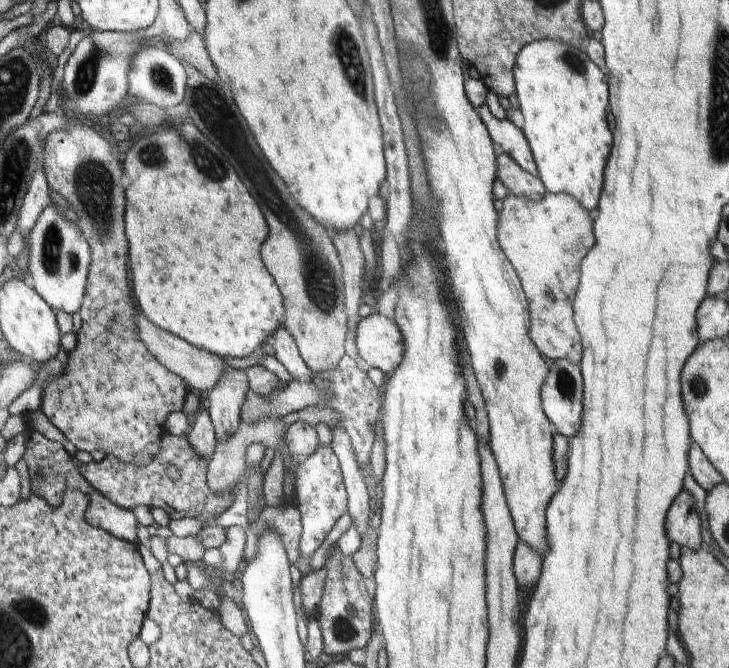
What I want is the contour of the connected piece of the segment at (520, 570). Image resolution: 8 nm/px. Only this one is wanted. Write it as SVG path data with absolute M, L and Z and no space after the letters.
M517 542L513 556L513 576L517 580L517 586L535 586L541 578L541 566L543 558L525 542Z

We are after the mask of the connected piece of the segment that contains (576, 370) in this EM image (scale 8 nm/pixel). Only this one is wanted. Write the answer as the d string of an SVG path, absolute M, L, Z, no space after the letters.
M569 360L549 362L549 374L541 386L543 414L567 440L577 436L583 412L581 368Z

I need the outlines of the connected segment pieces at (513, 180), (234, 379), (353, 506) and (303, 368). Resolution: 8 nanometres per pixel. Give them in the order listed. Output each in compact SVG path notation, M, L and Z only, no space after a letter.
M497 152L497 180L505 186L507 194L513 194L517 198L529 198L529 200L541 200L547 192L539 176L533 176L519 168L511 156Z
M227 368L221 376L221 380L217 382L217 386L211 390L211 392L205 392L205 398L209 398L209 418L211 418L211 426L213 426L213 432L215 432L215 442L227 442L241 426L241 404L245 400L245 394L249 390L249 384L247 384L247 376L245 376L245 370L233 370L233 368Z
M335 426L335 428L331 428L331 432L333 432L331 450L339 460L343 484L345 484L345 492L347 492L347 512L349 512L351 522L355 524L355 530L363 538L369 530L369 518L373 516L369 512L369 496L367 496L365 484L363 484L363 470L355 462L351 440L345 434L345 430Z
M281 326L279 330L275 330L275 334L271 334L265 342L269 342L273 346L275 358L285 366L285 370L291 374L293 382L307 382L311 378L311 368L307 368L307 364L301 360L297 344L293 342L293 338L289 336L289 332Z

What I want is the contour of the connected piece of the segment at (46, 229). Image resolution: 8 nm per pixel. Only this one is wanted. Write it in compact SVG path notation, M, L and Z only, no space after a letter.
M49 204L37 218L33 230L29 232L29 250L27 250L27 274L31 288L55 310L63 310L67 314L79 312L85 284L89 274L91 252L85 236L79 232L75 222L69 222Z

